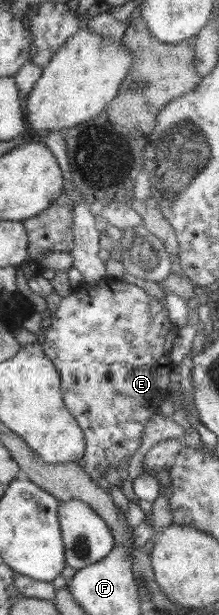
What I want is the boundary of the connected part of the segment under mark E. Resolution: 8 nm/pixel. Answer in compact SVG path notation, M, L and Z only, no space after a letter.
M104 277L98 284L84 284L66 295L51 315L52 325L44 337L46 357L60 372L64 406L83 431L85 452L78 462L92 479L105 475L108 467L117 468L140 447L148 420L158 411L169 394L169 375L177 362L172 357L177 332L169 319L166 299L156 300L143 287L123 280Z

